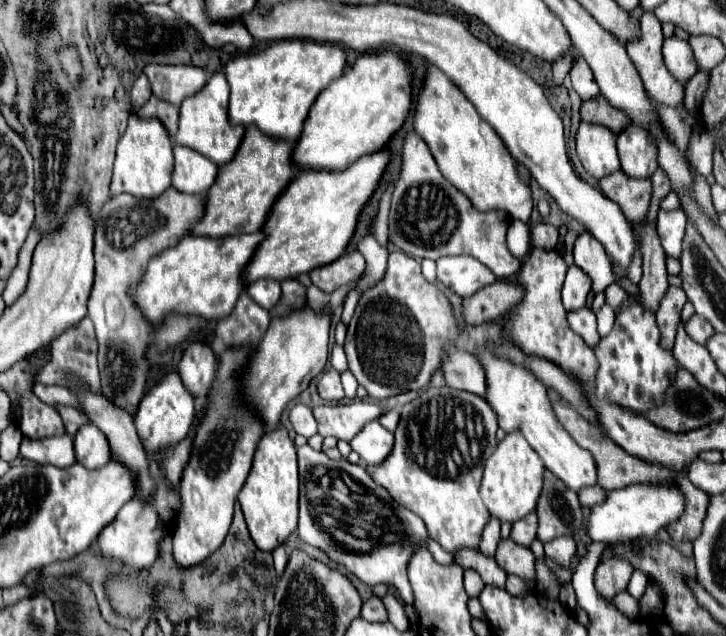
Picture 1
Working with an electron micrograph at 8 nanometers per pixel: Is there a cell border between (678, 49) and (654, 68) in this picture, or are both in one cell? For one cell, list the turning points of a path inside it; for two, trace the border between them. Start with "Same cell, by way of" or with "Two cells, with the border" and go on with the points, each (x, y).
Two cells, with the border (664, 39), (662, 55), (665, 66), (667, 67), (667, 70), (677, 80), (679, 80), (680, 83), (686, 84)

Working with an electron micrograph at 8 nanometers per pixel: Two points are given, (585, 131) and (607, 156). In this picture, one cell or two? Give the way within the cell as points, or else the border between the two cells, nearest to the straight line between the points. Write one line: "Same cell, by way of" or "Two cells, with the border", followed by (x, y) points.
Same cell, by way of (590, 147)

